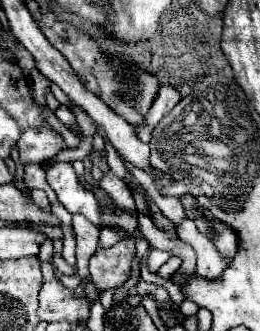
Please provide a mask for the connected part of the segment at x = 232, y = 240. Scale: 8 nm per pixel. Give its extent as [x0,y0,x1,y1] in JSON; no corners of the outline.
[193,207,239,263]

